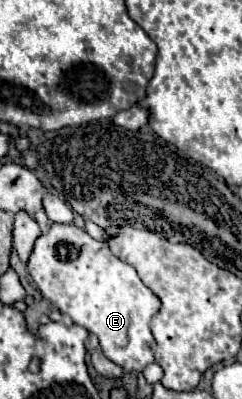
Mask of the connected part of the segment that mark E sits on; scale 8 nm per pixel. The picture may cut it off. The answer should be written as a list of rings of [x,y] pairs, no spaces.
[[[53,223],[47,233],[37,237],[27,261],[27,275],[55,309],[69,315],[75,325],[99,337],[101,349],[109,361],[121,365],[129,373],[139,373],[153,363],[155,337],[149,323],[161,303],[157,295],[143,285],[137,271],[117,259],[105,243],[93,239],[75,225]]]

